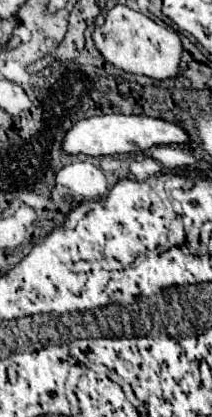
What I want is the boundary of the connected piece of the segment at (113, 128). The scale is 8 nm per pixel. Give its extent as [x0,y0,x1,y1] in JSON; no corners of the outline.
[63,115,189,157]

